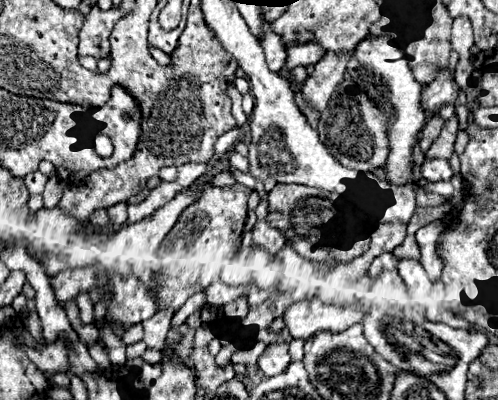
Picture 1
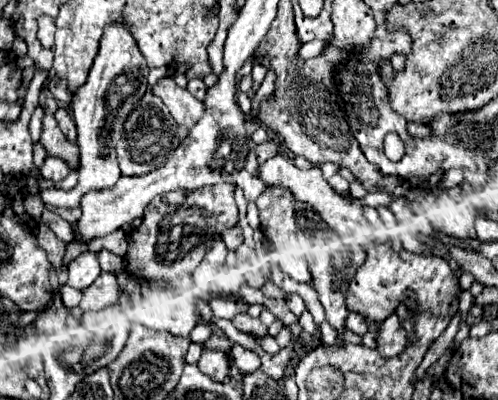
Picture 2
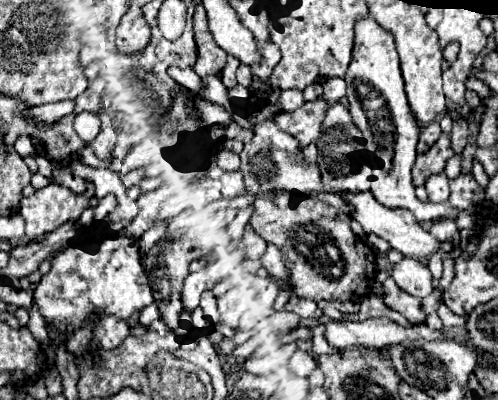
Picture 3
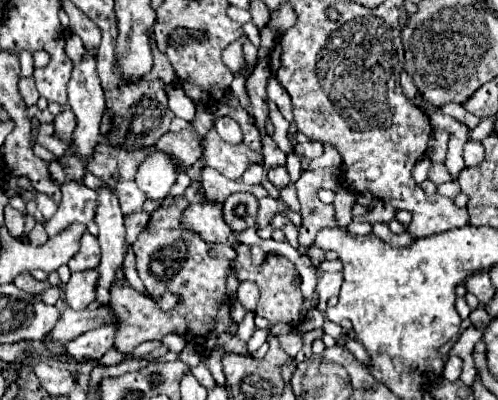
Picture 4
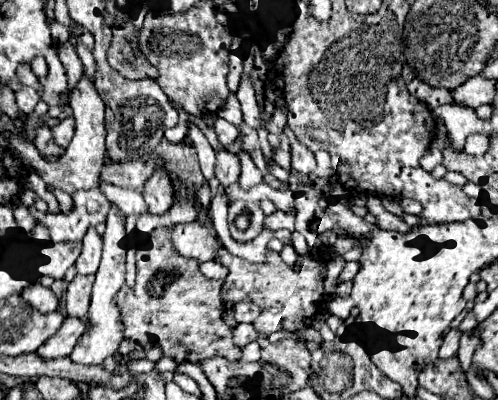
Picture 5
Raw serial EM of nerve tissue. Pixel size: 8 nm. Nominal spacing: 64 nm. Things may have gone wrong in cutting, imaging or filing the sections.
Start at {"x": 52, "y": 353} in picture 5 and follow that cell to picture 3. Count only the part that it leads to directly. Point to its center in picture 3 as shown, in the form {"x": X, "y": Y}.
{"x": 380, "y": 332}

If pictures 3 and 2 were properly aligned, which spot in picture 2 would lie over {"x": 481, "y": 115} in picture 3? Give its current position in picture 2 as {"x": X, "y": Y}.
{"x": 13, "y": 96}

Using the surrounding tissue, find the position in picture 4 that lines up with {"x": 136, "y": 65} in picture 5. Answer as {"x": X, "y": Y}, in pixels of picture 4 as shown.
{"x": 145, "y": 61}

